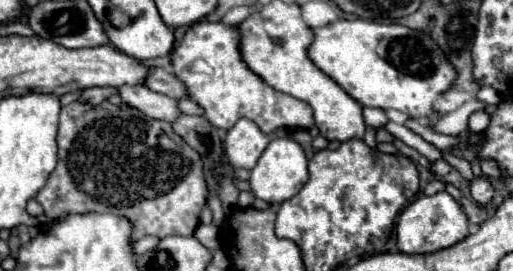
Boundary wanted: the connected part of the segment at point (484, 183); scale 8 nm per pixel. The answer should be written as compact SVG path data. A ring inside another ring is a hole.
M479 176L479 178L471 180L471 196L473 196L475 202L485 206L493 198L493 194L495 194L495 188L485 176Z

